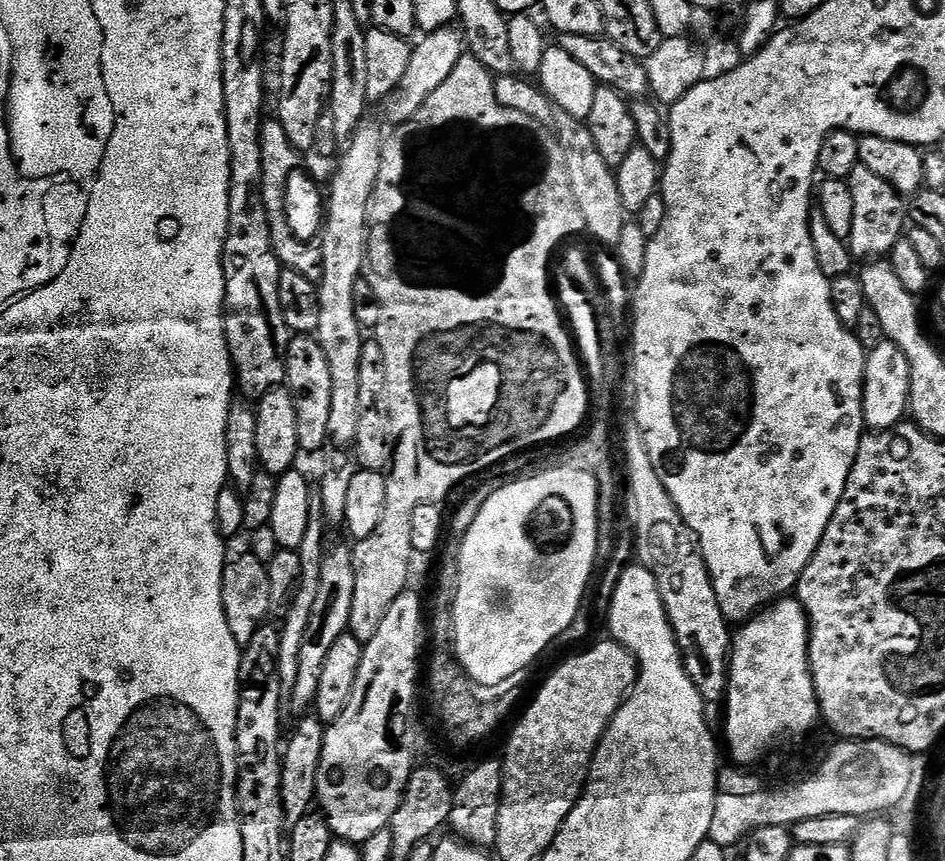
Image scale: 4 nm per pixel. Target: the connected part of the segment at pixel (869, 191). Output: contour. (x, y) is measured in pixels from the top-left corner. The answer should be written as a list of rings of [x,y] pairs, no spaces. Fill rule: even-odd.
[[[862,163],[856,164],[850,170],[846,181],[846,198],[854,202],[852,225],[846,237],[849,252],[860,262],[872,262],[877,258],[887,257],[894,250],[894,246],[905,235],[906,200],[890,182],[878,178],[878,174],[866,170]]]

